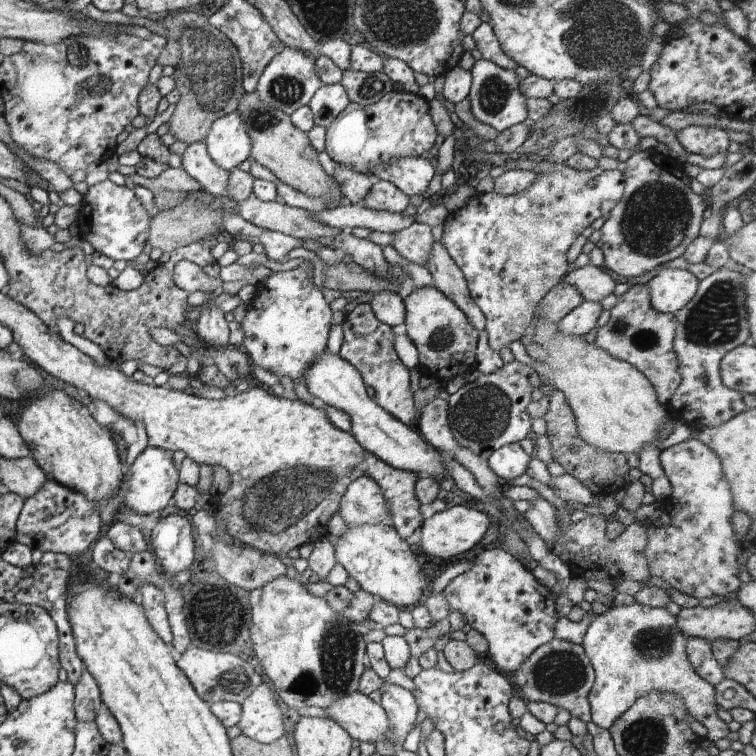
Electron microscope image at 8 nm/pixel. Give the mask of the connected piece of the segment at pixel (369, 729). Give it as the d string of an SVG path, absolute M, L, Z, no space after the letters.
M360 692L345 694L332 702L326 712L360 742L376 743L387 736L389 720L385 710L368 695Z

